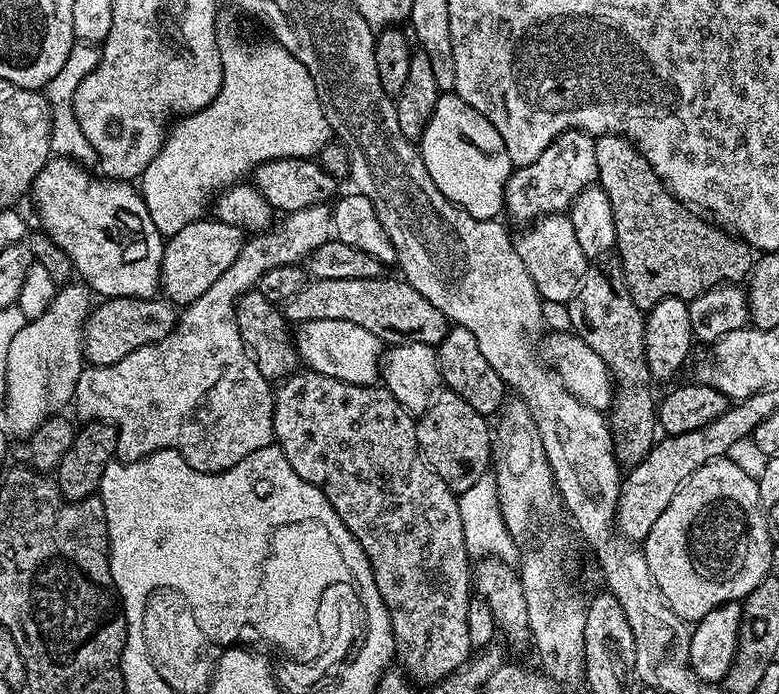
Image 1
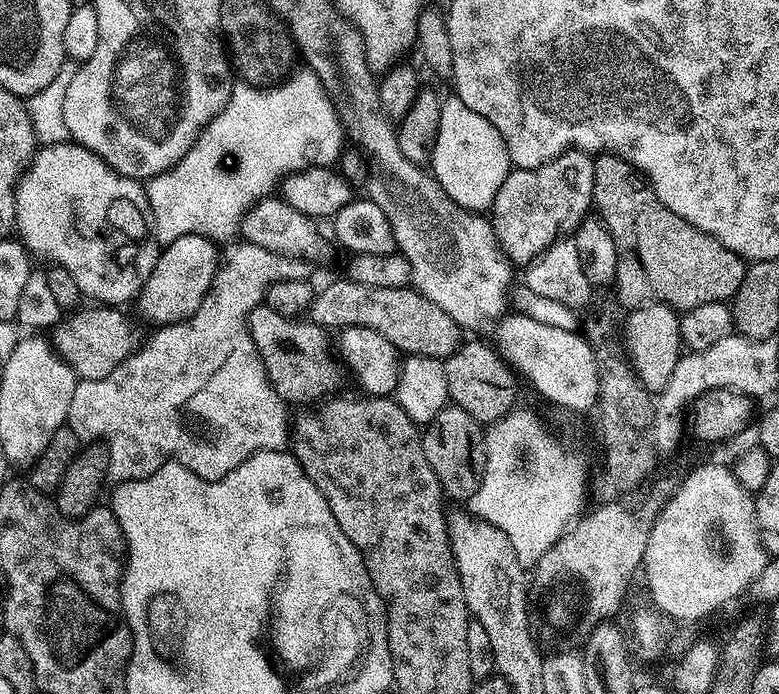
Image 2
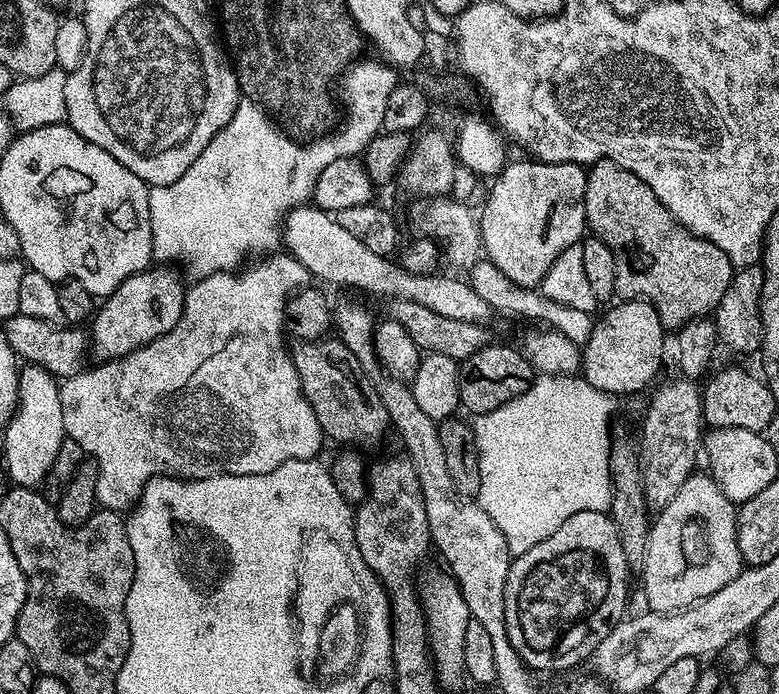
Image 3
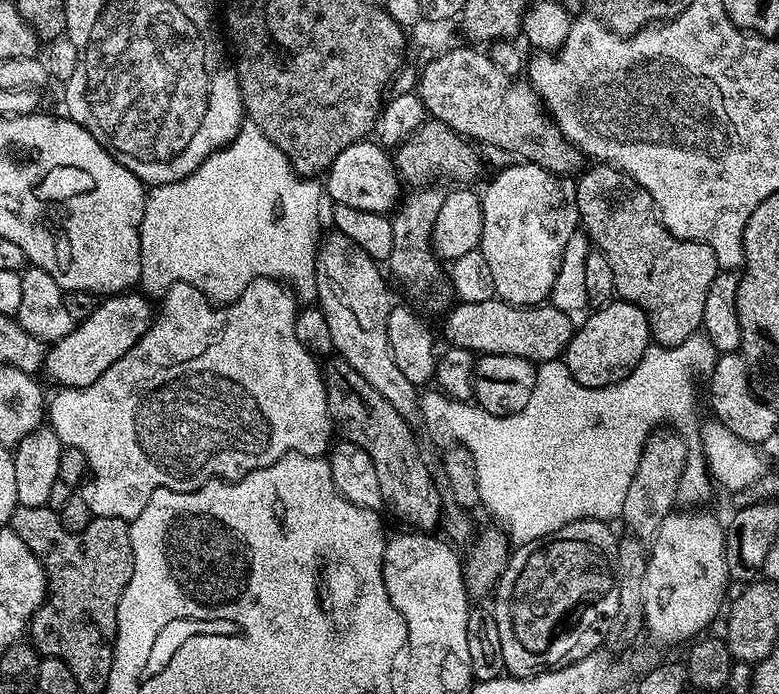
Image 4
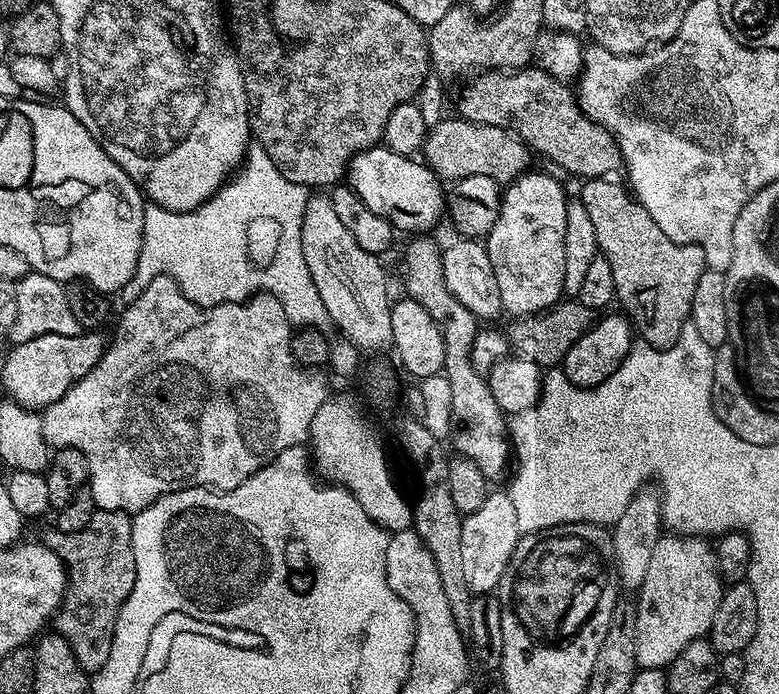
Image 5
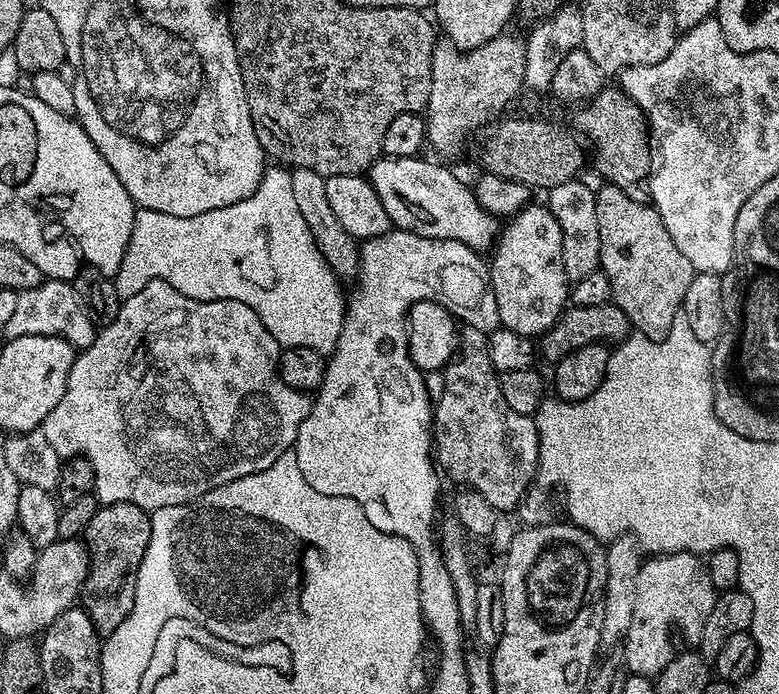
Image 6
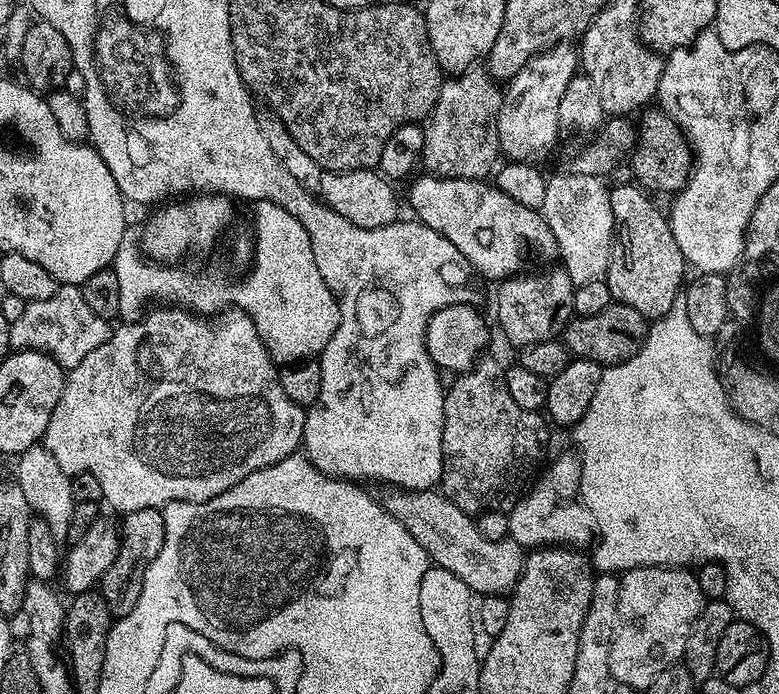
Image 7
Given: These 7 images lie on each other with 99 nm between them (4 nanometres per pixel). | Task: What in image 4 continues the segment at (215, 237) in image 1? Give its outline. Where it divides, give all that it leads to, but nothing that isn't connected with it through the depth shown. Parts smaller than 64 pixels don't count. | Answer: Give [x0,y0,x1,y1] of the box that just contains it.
[42,290,154,388]

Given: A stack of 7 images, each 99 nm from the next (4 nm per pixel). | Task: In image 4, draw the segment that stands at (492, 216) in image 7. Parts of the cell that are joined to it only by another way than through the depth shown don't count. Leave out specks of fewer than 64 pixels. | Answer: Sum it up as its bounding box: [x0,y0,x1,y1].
[326,139,402,213]

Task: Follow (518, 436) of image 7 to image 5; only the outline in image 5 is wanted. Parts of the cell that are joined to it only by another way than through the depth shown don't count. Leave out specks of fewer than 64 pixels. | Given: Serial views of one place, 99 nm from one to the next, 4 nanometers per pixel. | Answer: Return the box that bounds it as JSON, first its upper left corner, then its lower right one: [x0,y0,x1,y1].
[400,234,510,478]

